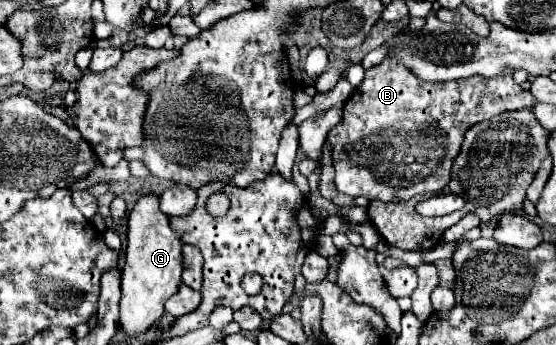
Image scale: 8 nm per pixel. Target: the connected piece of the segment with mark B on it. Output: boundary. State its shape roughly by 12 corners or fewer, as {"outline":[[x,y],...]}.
{"outline":[[366,70],[326,136],[334,184],[382,202],[450,182],[470,126],[534,108],[512,80]]}

